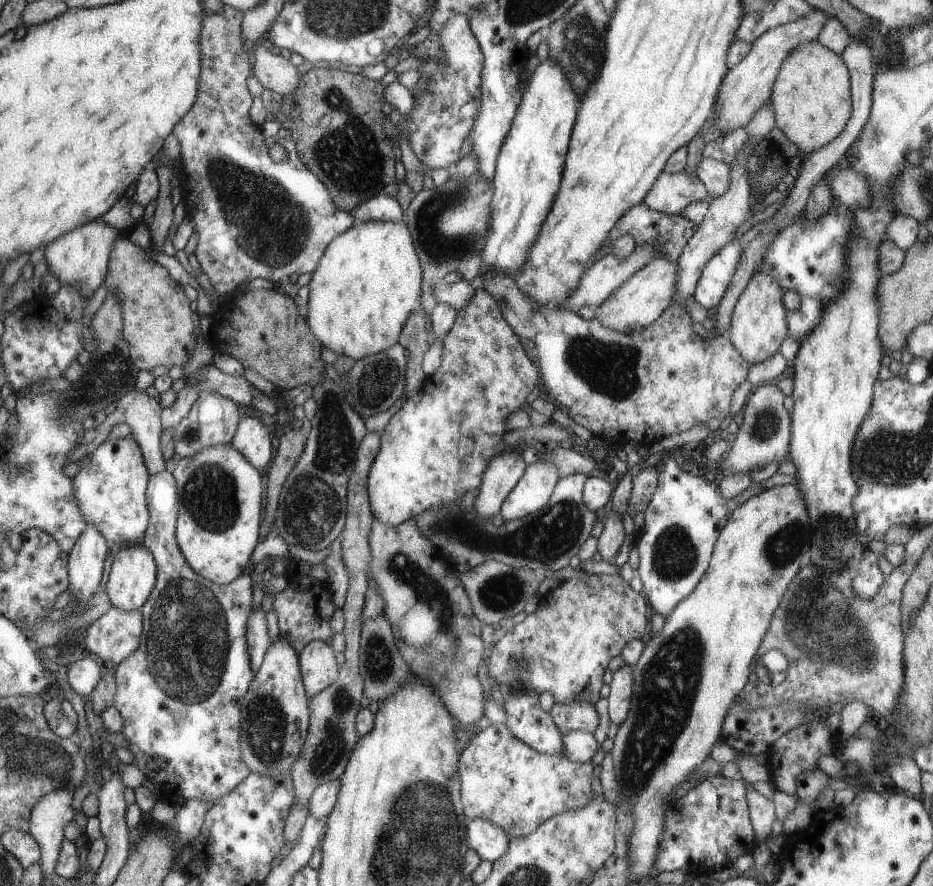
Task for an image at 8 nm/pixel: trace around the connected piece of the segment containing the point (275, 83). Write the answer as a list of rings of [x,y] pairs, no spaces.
[[[261,46],[253,50],[253,76],[262,84],[263,89],[269,89],[277,94],[289,94],[295,90],[300,75],[291,61],[281,55],[270,54]]]

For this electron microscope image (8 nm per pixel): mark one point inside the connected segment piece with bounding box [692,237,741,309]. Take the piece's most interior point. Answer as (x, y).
(715, 275)

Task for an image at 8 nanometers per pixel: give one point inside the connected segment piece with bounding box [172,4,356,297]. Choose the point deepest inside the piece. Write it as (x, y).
(255, 218)

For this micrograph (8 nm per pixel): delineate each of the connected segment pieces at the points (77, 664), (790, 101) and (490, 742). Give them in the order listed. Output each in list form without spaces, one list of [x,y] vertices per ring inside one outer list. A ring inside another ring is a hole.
[[[82,653],[68,669],[71,688],[81,696],[89,697],[101,680],[102,666],[97,664],[97,658]]]
[[[819,41],[803,42],[788,52],[780,64],[769,101],[774,112],[774,126],[789,142],[795,143],[805,157],[835,139],[852,114],[848,67],[837,53]]]
[[[491,723],[475,733],[459,752],[458,770],[461,777],[461,802],[465,816],[492,822],[509,836],[522,837],[536,830],[544,820],[565,811],[575,811],[591,803],[591,762],[573,762],[560,753],[540,753],[508,731],[503,723]]]

